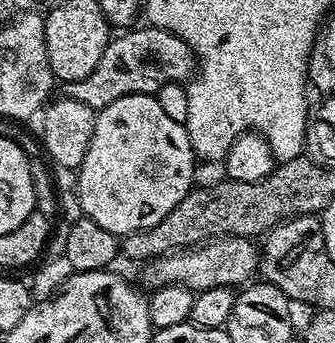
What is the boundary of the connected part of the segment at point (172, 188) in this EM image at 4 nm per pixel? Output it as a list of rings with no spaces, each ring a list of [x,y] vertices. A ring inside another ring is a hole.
[[[151,94],[122,96],[122,100],[114,100],[114,104],[97,113],[90,148],[86,148],[86,156],[78,168],[83,217],[102,224],[106,232],[117,236],[154,228],[193,189],[196,165],[198,159],[183,122],[170,120],[162,104]]]

